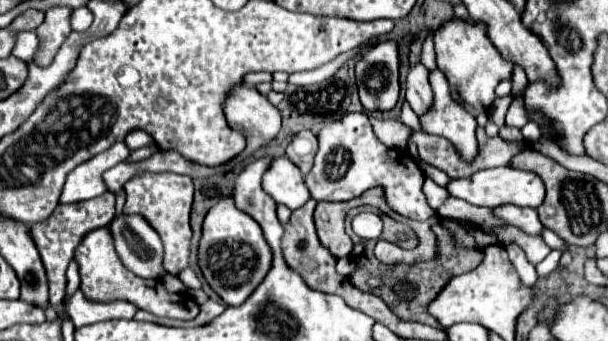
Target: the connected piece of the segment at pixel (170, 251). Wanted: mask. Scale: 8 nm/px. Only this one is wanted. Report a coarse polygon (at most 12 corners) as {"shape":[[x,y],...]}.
{"shape":[[140,173],[124,213],[164,243],[164,269],[188,267],[192,179]]}

